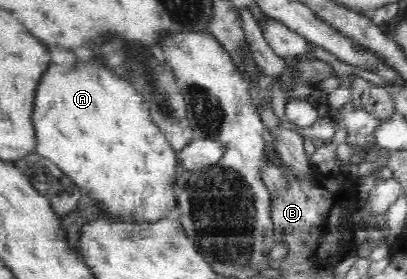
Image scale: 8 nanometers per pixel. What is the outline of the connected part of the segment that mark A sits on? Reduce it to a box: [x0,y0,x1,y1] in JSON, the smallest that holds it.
[32,61,178,222]

